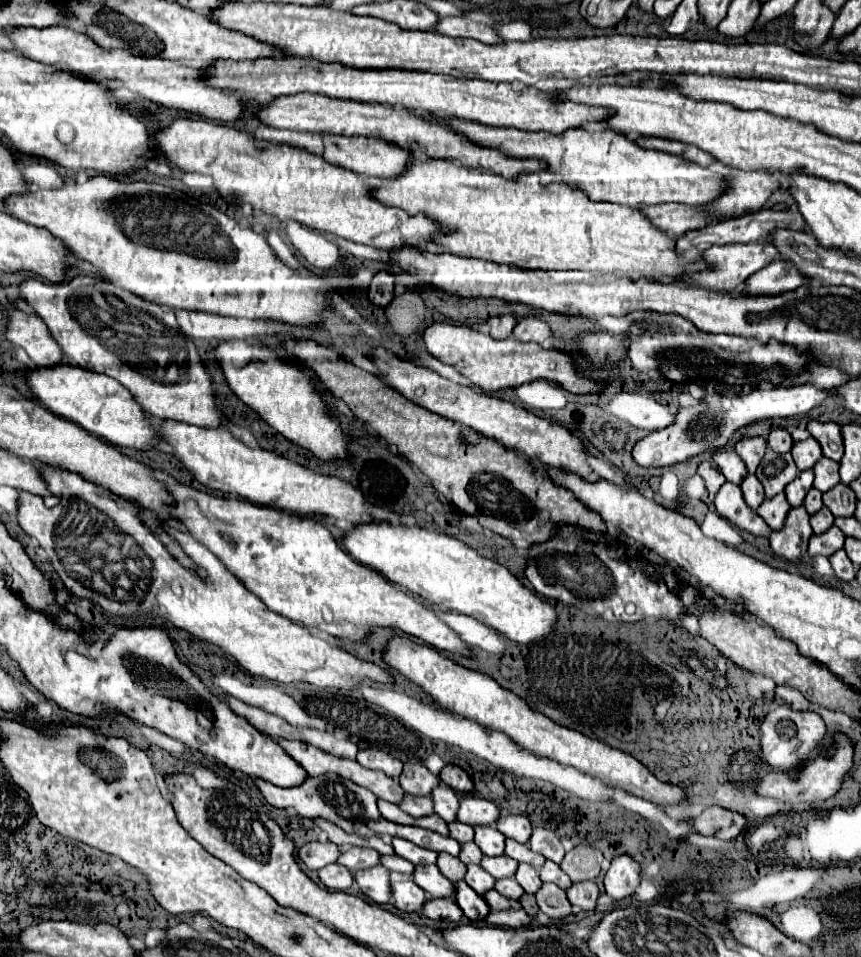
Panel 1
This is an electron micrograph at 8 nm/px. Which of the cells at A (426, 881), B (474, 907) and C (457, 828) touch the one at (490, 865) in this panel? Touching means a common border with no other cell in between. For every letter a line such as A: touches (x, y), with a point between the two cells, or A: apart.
A: apart
B: apart
C: apart

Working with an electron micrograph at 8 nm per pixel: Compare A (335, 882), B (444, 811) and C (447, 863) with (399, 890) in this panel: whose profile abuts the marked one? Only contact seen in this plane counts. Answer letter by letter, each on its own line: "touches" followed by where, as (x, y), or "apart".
A: apart
B: apart
C: apart

